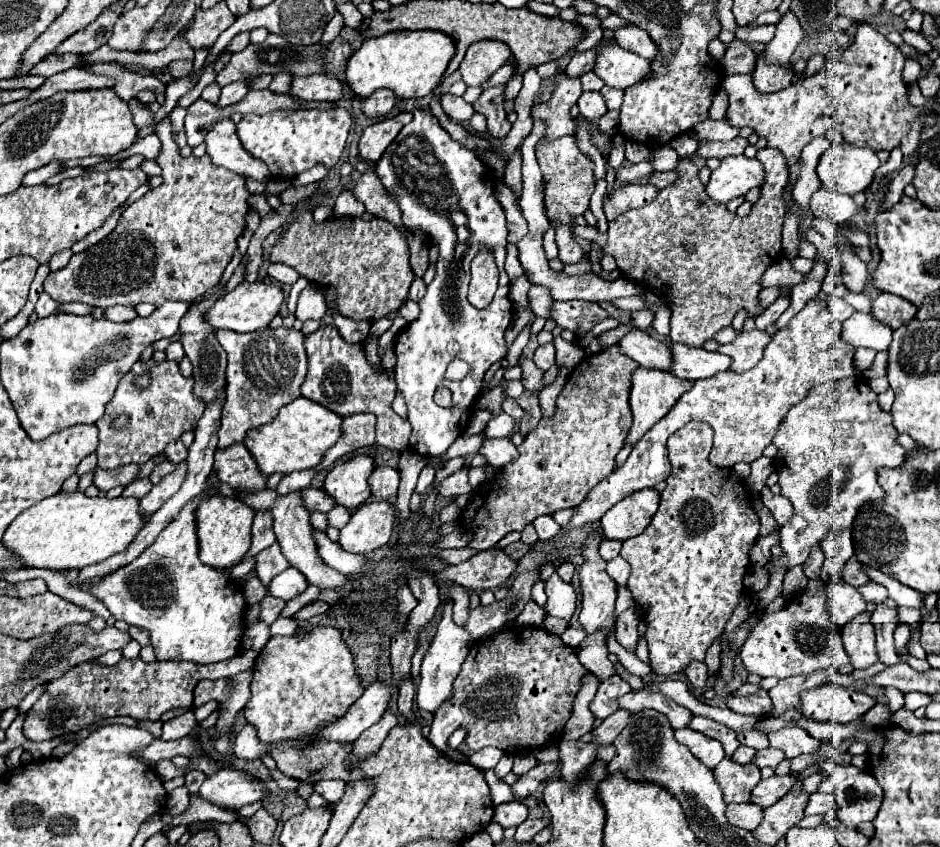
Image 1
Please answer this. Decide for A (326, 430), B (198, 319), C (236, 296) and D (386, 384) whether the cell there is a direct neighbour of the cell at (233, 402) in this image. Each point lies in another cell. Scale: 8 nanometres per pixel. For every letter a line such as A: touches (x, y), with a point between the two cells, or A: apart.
A: touches (271, 420)
B: touches (224, 354)
C: touches (242, 332)
D: touches (306, 363)

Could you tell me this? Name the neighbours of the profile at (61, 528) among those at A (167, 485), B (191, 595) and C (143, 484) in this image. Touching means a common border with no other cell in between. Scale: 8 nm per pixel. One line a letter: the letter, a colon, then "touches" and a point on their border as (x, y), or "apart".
A: touches (140, 509)
B: touches (69, 568)
C: touches (130, 496)

